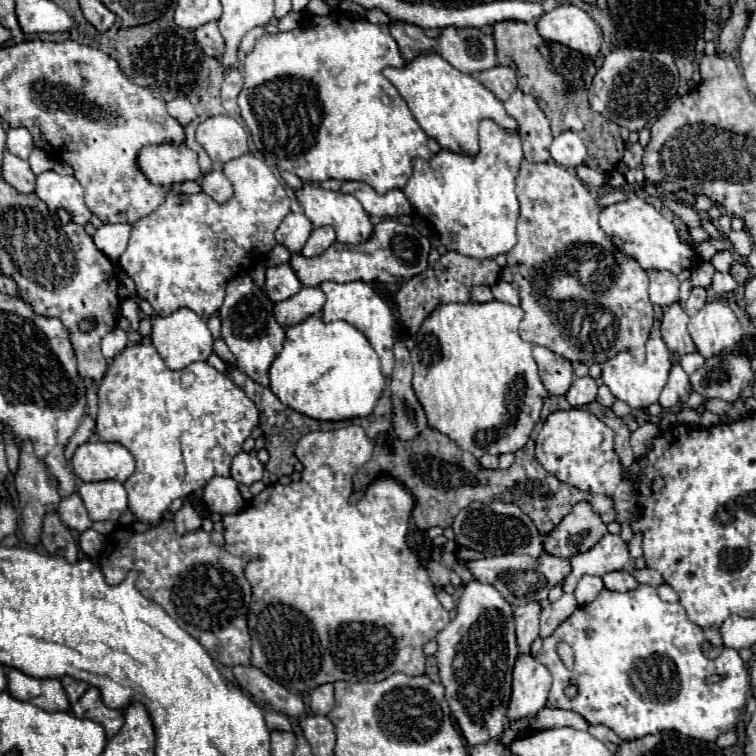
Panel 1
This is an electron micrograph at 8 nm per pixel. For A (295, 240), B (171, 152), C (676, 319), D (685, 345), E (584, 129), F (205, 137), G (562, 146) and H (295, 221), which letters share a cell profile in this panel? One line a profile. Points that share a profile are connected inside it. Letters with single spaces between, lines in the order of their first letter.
A H
B
C D
E
F
G

